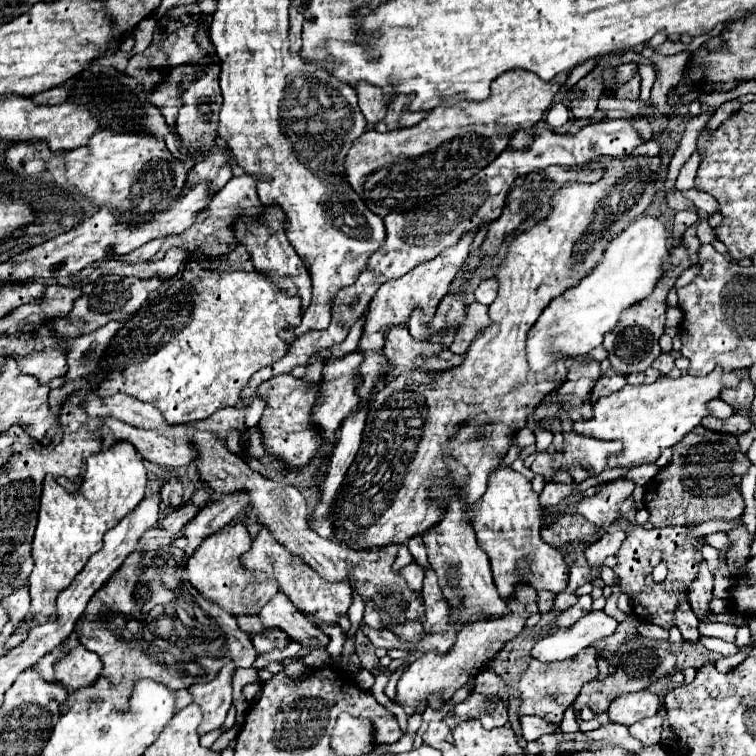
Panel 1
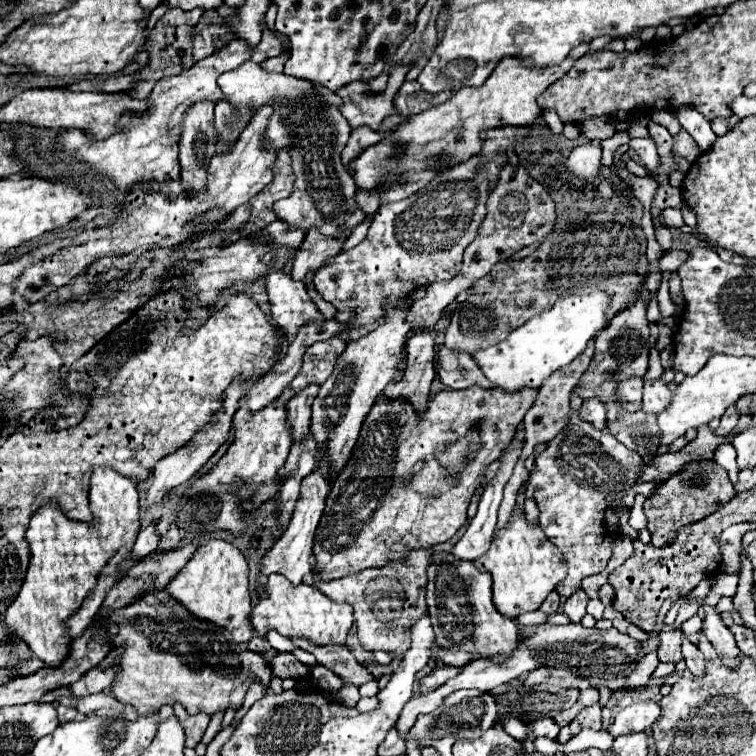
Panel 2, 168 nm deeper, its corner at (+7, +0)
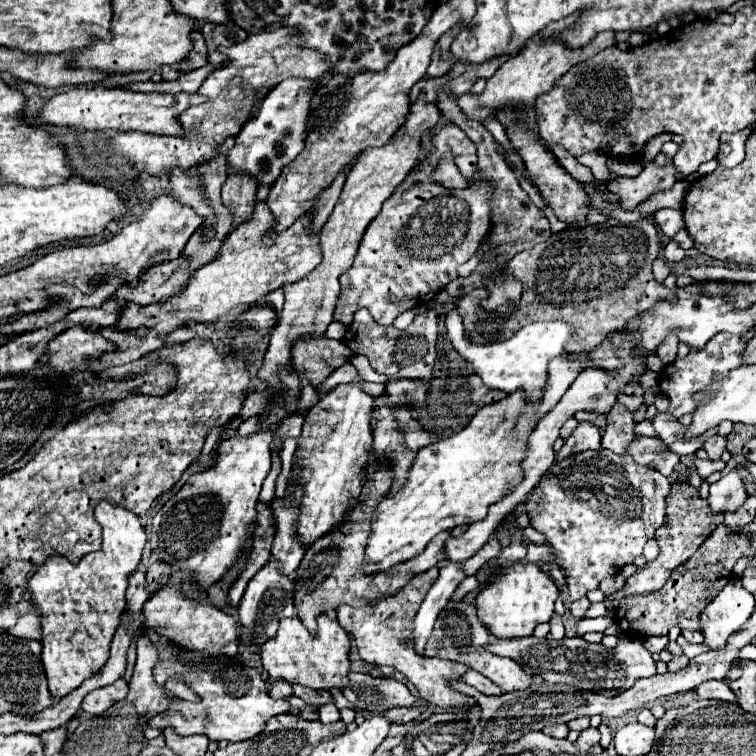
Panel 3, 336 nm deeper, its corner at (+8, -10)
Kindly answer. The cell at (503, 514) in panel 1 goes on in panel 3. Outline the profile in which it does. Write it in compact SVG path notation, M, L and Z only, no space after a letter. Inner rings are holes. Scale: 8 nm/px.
M516 561L498 569L478 591L478 617L496 637L524 637L532 635L538 623L544 623L554 613L558 587L554 579L536 563Z

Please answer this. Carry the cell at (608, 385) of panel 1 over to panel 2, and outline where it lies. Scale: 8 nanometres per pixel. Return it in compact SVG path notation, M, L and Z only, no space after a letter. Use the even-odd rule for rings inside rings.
M591 399L591 401L583 401L579 417L587 423L591 423L595 429L605 429L605 405Z

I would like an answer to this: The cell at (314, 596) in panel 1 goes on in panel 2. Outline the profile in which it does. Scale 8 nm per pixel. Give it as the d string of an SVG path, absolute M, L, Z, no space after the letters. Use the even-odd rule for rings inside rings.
M271 575L265 587L265 595L257 599L251 613L251 623L259 637L267 637L269 631L277 631L283 637L305 639L311 645L345 645L345 637L353 625L351 605L339 605L325 597L319 589L309 585L291 585L283 575Z

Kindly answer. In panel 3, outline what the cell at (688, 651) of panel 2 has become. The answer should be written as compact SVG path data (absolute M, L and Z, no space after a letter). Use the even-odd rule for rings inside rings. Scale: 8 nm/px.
M708 679L700 683L696 687L696 695L698 699L720 699L720 701L730 701L730 703L736 701L730 687L724 681L716 681L716 679Z

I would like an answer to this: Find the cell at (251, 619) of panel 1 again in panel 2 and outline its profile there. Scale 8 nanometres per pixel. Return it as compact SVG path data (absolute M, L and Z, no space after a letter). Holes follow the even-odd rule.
M258 636L253 637L249 641L248 648L251 651L261 654L265 659L270 659L269 657L273 656L277 652L275 650L269 650L272 648L269 645L268 641Z

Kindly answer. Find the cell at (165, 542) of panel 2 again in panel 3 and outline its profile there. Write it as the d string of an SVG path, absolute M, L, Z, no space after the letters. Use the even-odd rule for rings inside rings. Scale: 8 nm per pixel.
M158 559L152 561L150 567L148 567L148 571L146 571L146 581L148 581L146 589L148 589L150 593L158 591L164 583L170 581L170 575L172 575L172 567L170 567L168 563L162 563L162 561L158 561Z

